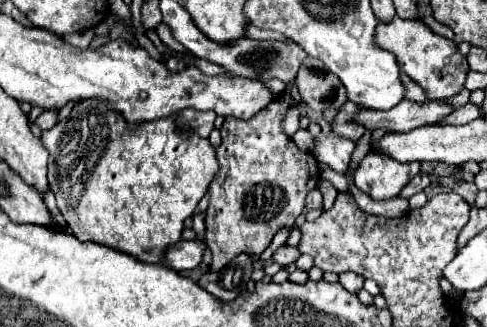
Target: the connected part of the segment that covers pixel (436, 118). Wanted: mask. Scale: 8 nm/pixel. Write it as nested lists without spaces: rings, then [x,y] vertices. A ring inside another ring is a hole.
[[[403,100],[391,110],[361,110],[355,122],[363,124],[365,128],[377,130],[383,128],[387,132],[409,132],[413,128],[425,124],[437,124],[445,120],[455,108],[443,102],[411,102]]]

